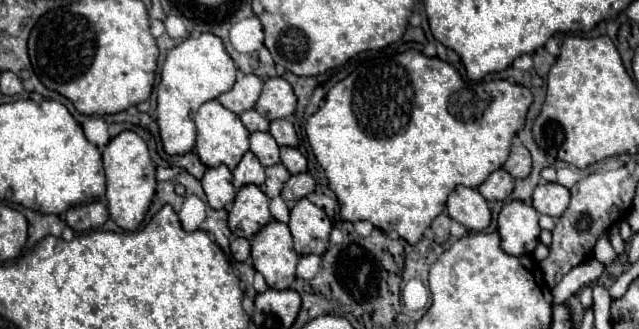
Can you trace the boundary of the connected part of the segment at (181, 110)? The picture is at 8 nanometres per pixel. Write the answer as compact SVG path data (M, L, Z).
M212 32L192 34L168 52L160 72L156 107L156 120L160 126L160 138L166 154L188 154L195 149L197 133L194 114L204 102L228 92L234 86L234 80L236 64L224 50L222 40Z

